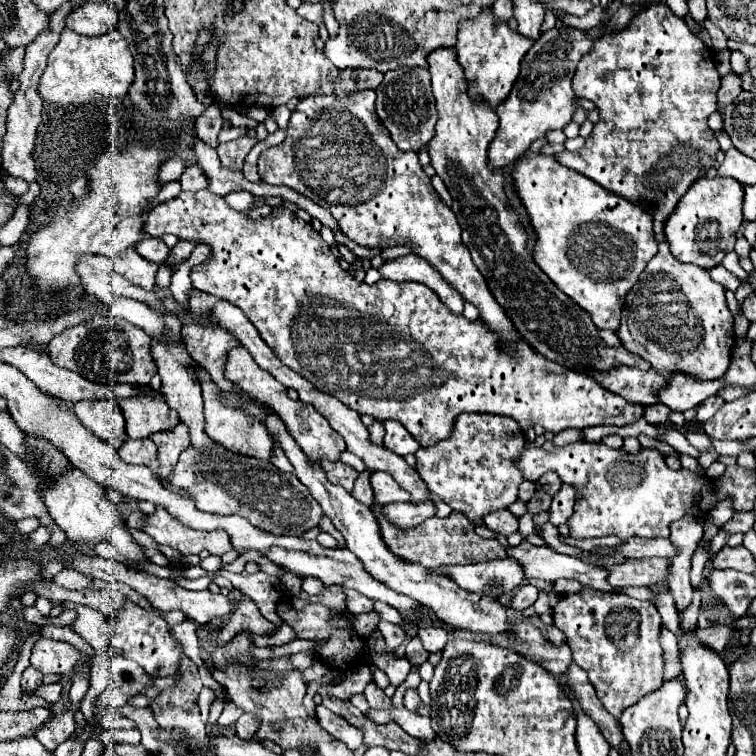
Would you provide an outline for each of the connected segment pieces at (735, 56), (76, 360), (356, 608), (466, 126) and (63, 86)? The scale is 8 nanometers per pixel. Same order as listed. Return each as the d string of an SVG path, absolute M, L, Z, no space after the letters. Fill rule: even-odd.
M730 51L730 65L736 73L744 73L746 71L746 57L740 51Z
M92 317L84 323L64 329L48 343L48 353L56 365L102 385L148 385L150 379L158 373L156 361L152 359L152 339L140 327L116 317Z
M345 589L346 606L347 609L353 614L369 613L373 610L374 601L368 597L352 590ZM359 595L359 596L356 596Z
M456 49L432 51L428 55L428 69L438 109L436 135L428 143L430 165L452 195L452 211L462 227L464 245L514 327L536 353L572 371L590 375L592 371L600 373L602 369L620 369L622 365L650 369L648 361L630 353L626 347L606 345L588 311L580 309L580 305L562 293L536 265L528 249L528 231L504 191L504 171L494 169L488 159L488 145L496 137L498 115L488 105L472 105L468 101L468 93L464 93L464 71L456 61Z
M64 29L58 45L50 51L46 71L40 77L42 99L60 105L80 105L88 101L102 101L106 97L122 99L134 81L134 59L118 29L98 37L84 37L72 29Z

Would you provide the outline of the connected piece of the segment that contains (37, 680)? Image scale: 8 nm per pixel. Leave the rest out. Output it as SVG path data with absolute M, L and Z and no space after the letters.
M28 667L22 675L22 689L26 691L36 691L42 685L42 673L34 667Z

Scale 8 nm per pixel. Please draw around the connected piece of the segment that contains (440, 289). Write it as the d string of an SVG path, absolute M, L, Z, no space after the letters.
M404 255L404 257L392 259L392 261L384 261L384 265L380 267L380 273L384 279L390 279L390 281L422 283L422 285L430 287L454 315L462 315L462 311L464 311L462 297L456 295L456 291L422 257Z

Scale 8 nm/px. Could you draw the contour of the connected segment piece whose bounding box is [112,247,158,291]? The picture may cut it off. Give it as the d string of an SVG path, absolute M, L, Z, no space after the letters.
M134 247L126 249L122 255L112 259L112 267L114 267L116 273L126 277L132 285L138 285L146 291L154 289L154 277L156 277L158 265L154 265L154 263L146 261L144 257L140 257Z

